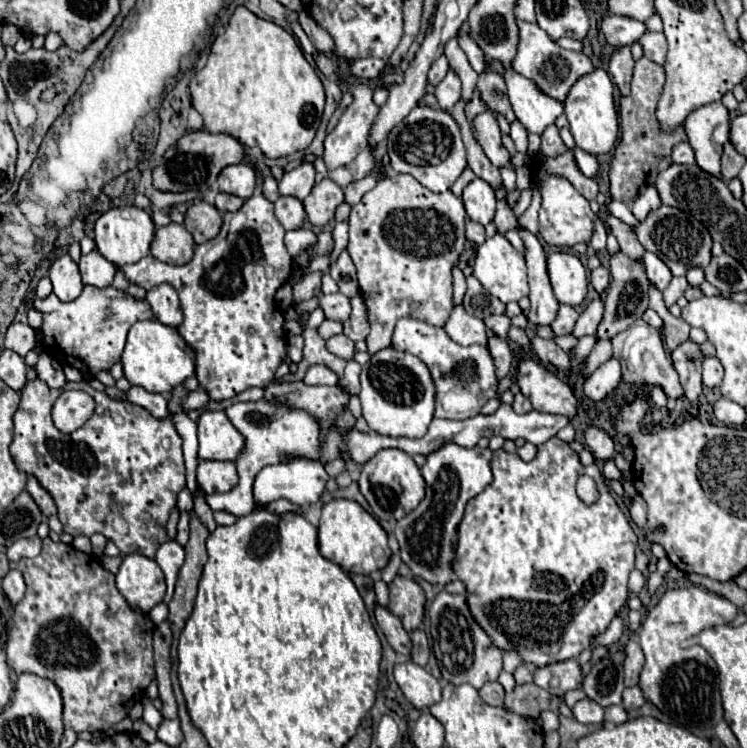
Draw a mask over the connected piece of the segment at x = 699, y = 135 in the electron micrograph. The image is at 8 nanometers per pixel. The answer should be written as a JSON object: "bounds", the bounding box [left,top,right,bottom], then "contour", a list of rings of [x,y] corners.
{"bounds":[685,102,729,178],"contour":[[[713,102],[713,104],[705,104],[705,108],[697,108],[693,110],[687,120],[685,120],[685,130],[689,136],[689,144],[695,150],[695,158],[697,164],[709,172],[715,178],[721,178],[721,152],[723,152],[723,144],[729,140],[729,112],[721,102]]]}

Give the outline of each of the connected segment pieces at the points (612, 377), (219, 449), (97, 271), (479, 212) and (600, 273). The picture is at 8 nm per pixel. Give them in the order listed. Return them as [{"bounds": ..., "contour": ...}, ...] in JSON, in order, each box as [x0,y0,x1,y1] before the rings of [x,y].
[{"bounds":[583,358,621,402],"contour":[[[609,358],[601,364],[591,376],[583,380],[583,390],[591,402],[603,402],[611,392],[617,390],[621,382],[621,364],[615,358]]]},{"bounds":[197,410,245,460],"contour":[[[207,410],[197,420],[199,460],[235,460],[245,446],[223,410]]]},{"bounds":[79,250,117,288],"contour":[[[93,250],[93,252],[81,256],[79,270],[81,270],[83,284],[93,284],[97,288],[103,288],[113,282],[117,266],[111,264],[109,260],[105,260],[97,250]]]},{"bounds":[463,178,497,226],"contour":[[[475,178],[473,182],[469,182],[467,188],[463,190],[463,204],[467,210],[467,218],[483,226],[487,226],[493,220],[495,202],[497,200],[495,200],[493,188],[485,184],[485,180],[481,178]]]},{"bounds":[589,266,611,294],"contour":[[[605,266],[595,268],[595,270],[591,272],[591,276],[589,276],[593,288],[595,288],[599,294],[603,294],[603,292],[607,290],[607,286],[609,286],[609,278],[611,278],[611,274],[609,274],[609,270],[607,270]]]}]

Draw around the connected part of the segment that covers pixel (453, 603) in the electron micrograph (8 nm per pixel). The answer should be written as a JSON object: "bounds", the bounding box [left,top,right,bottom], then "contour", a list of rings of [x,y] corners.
{"bounds":[429,590,501,688],"contour":[[[441,590],[429,608],[433,652],[441,674],[451,684],[471,684],[481,688],[485,682],[497,680],[501,672],[501,650],[493,646],[489,634],[475,622],[469,612],[465,594],[449,594]]]}

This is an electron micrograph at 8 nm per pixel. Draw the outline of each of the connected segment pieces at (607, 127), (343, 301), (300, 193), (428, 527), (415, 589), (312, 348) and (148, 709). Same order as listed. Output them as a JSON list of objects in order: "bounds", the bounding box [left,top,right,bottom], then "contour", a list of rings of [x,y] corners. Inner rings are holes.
[{"bounds":[563,68,619,156],"contour":[[[597,68],[591,74],[581,76],[571,86],[567,98],[563,100],[563,108],[569,120],[569,128],[575,138],[575,144],[581,150],[597,156],[597,154],[607,154],[615,146],[615,140],[619,134],[619,122],[617,122],[617,110],[613,100],[613,82],[603,68]]]},{"bounds":[319,292,351,322],"contour":[[[341,292],[319,294],[319,308],[325,312],[327,320],[335,320],[335,322],[345,322],[351,314],[351,302]]]},{"bounds":[279,162,315,200],"contour":[[[303,162],[291,172],[285,172],[279,180],[279,194],[281,196],[295,196],[299,200],[305,200],[305,196],[311,192],[315,184],[315,170],[311,162]]]},{"bounds":[395,444,493,586],"contour":[[[445,444],[427,456],[427,462],[421,468],[427,482],[427,496],[395,526],[401,560],[417,578],[437,586],[445,586],[453,580],[453,564],[457,558],[453,540],[457,536],[457,526],[463,518],[467,502],[493,482],[489,466],[491,456],[489,448],[461,448],[457,444]]]},{"bounds":[389,576,425,632],"contour":[[[397,576],[389,586],[389,612],[395,614],[407,632],[417,630],[423,624],[425,594],[423,588],[405,576]]]},{"bounds":[273,330,345,382],"contour":[[[303,330],[303,338],[305,338],[305,348],[303,348],[303,358],[297,364],[295,372],[289,372],[281,378],[275,378],[273,382],[297,382],[305,376],[305,370],[313,364],[323,364],[327,368],[331,368],[339,378],[343,376],[343,368],[345,368],[345,360],[331,354],[325,346],[325,340],[319,336],[317,330]]]},{"bounds":[143,698,163,728],"contour":[[[143,698],[143,720],[151,726],[151,728],[159,728],[159,724],[163,722],[163,716],[161,716],[161,712],[147,700],[147,698]]]}]

